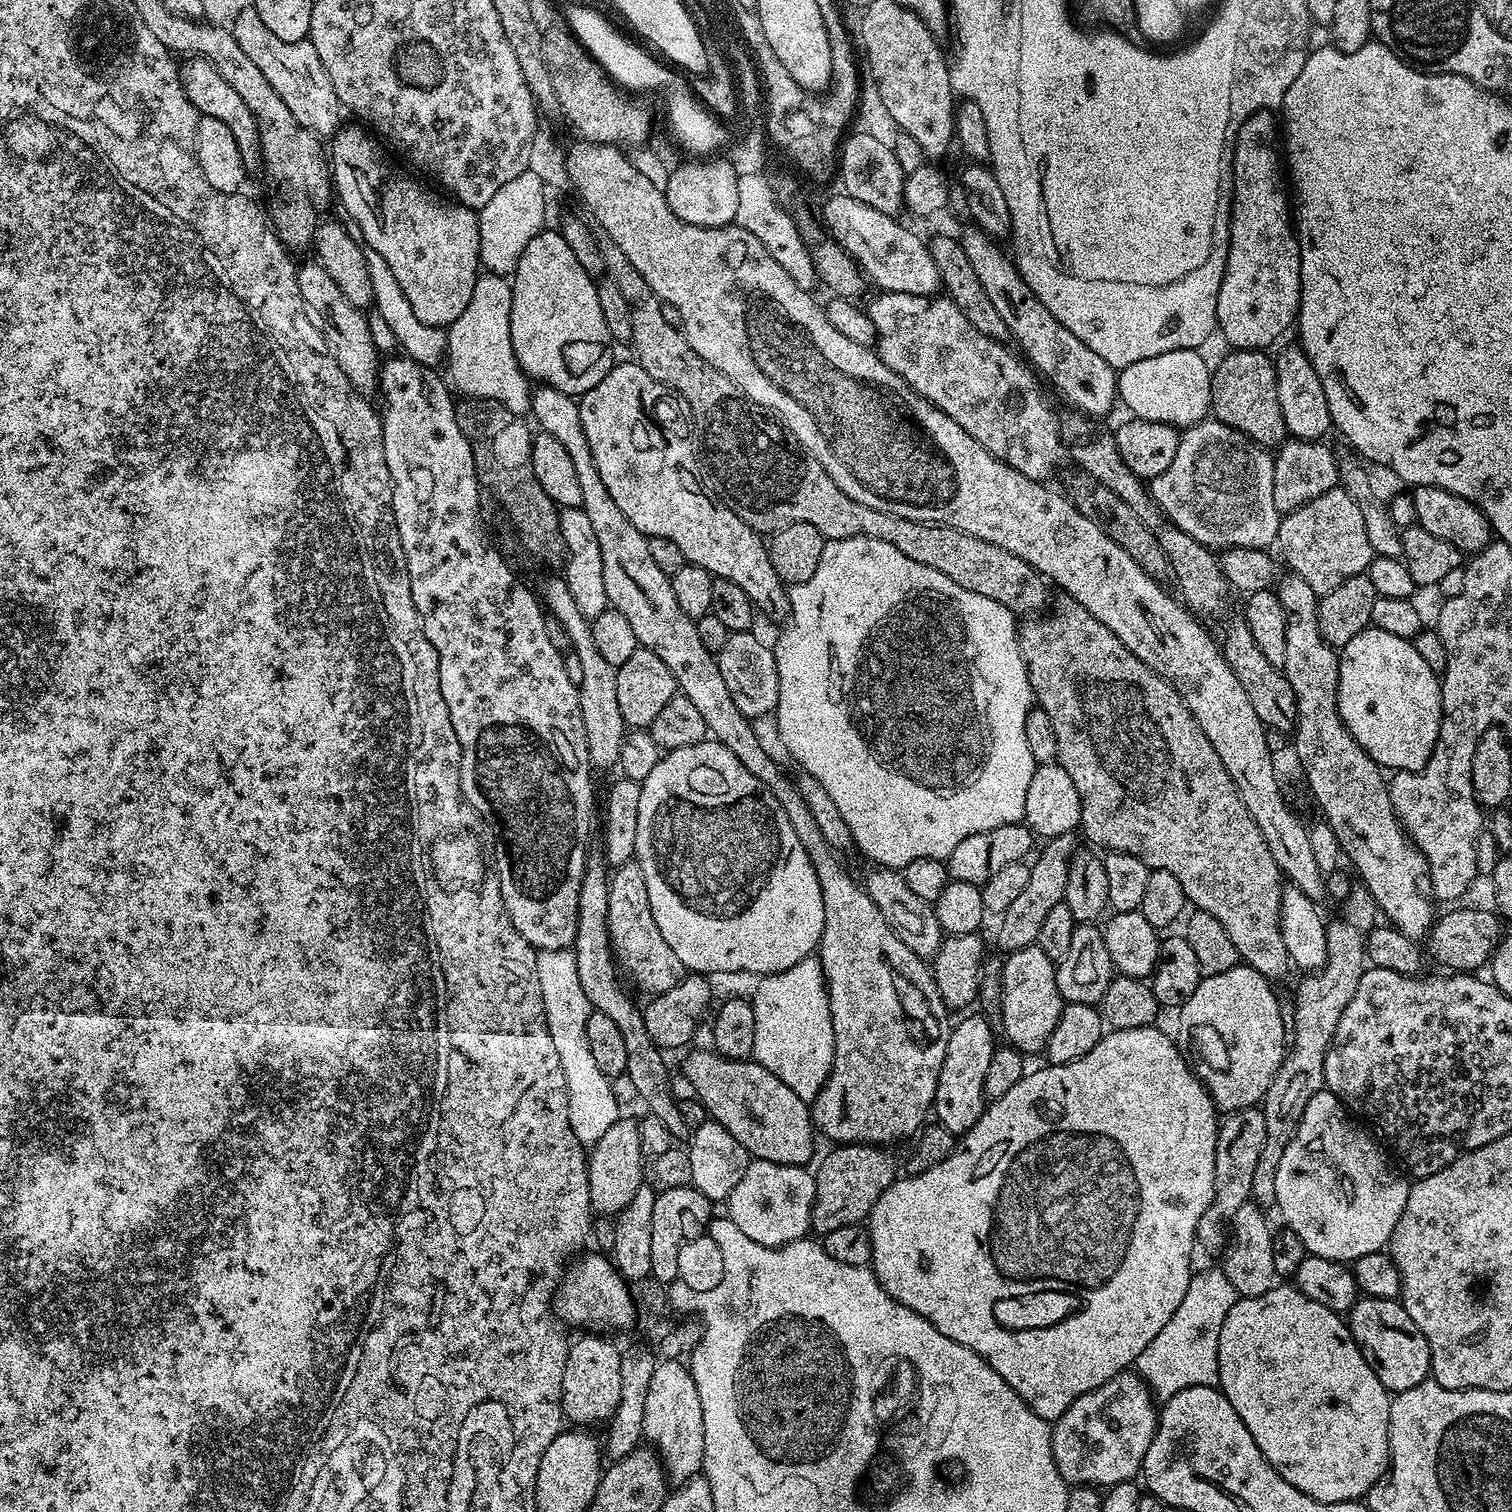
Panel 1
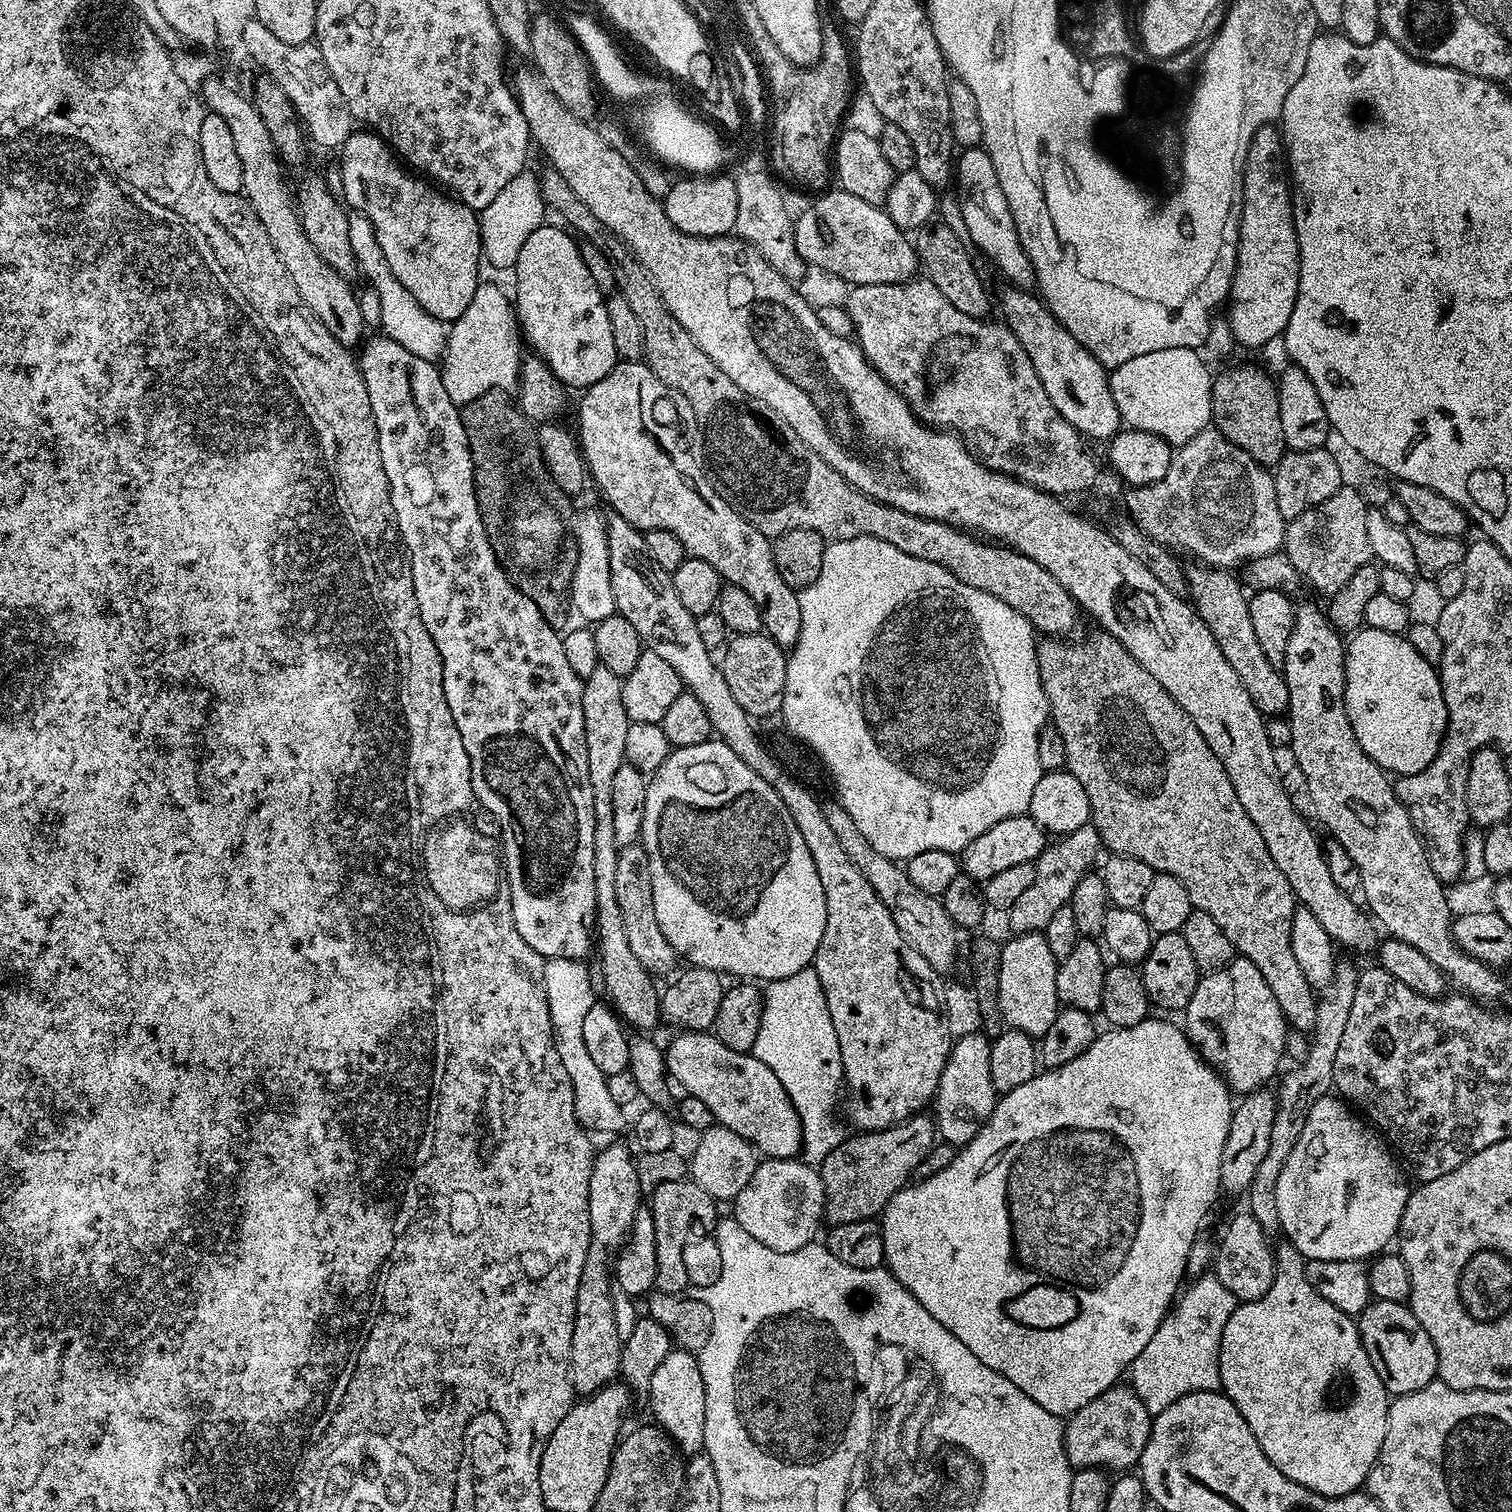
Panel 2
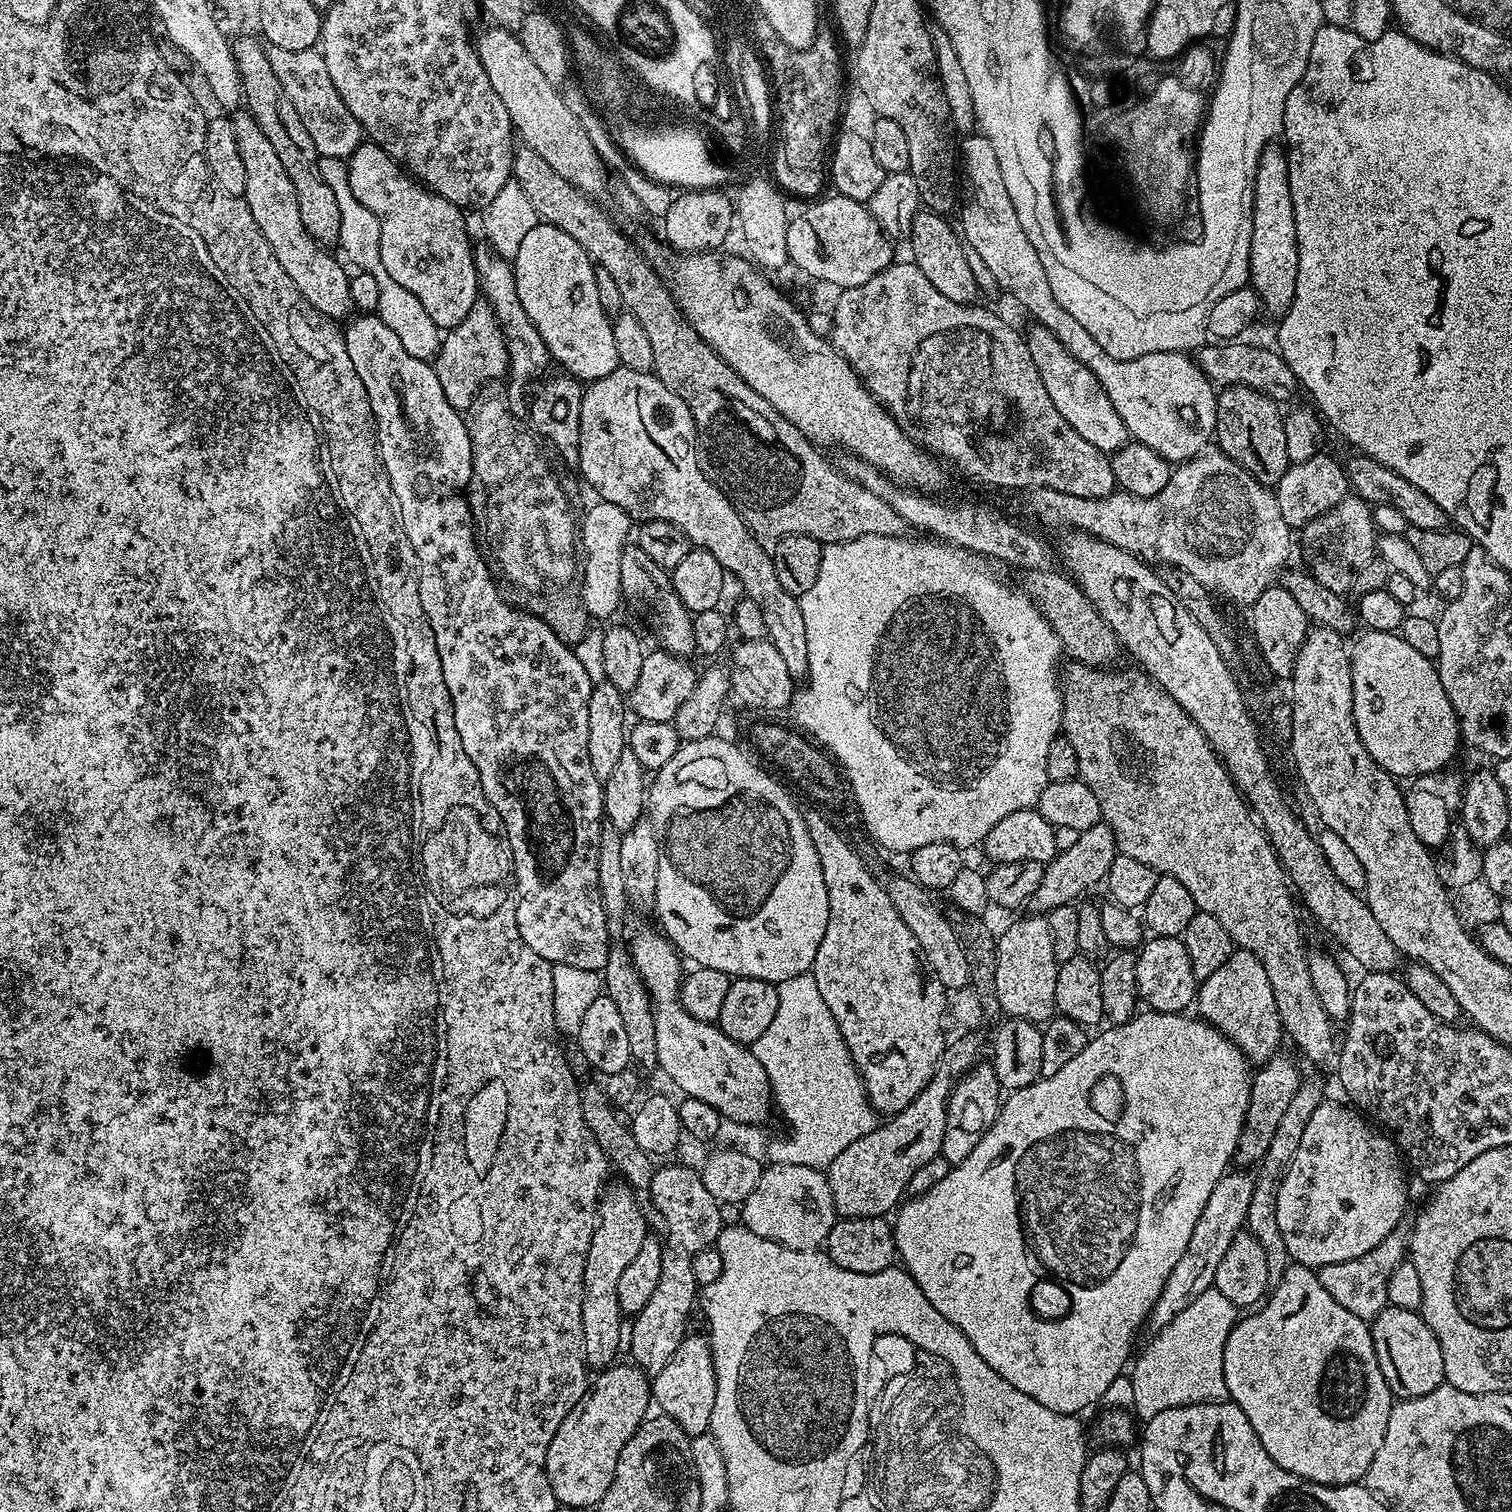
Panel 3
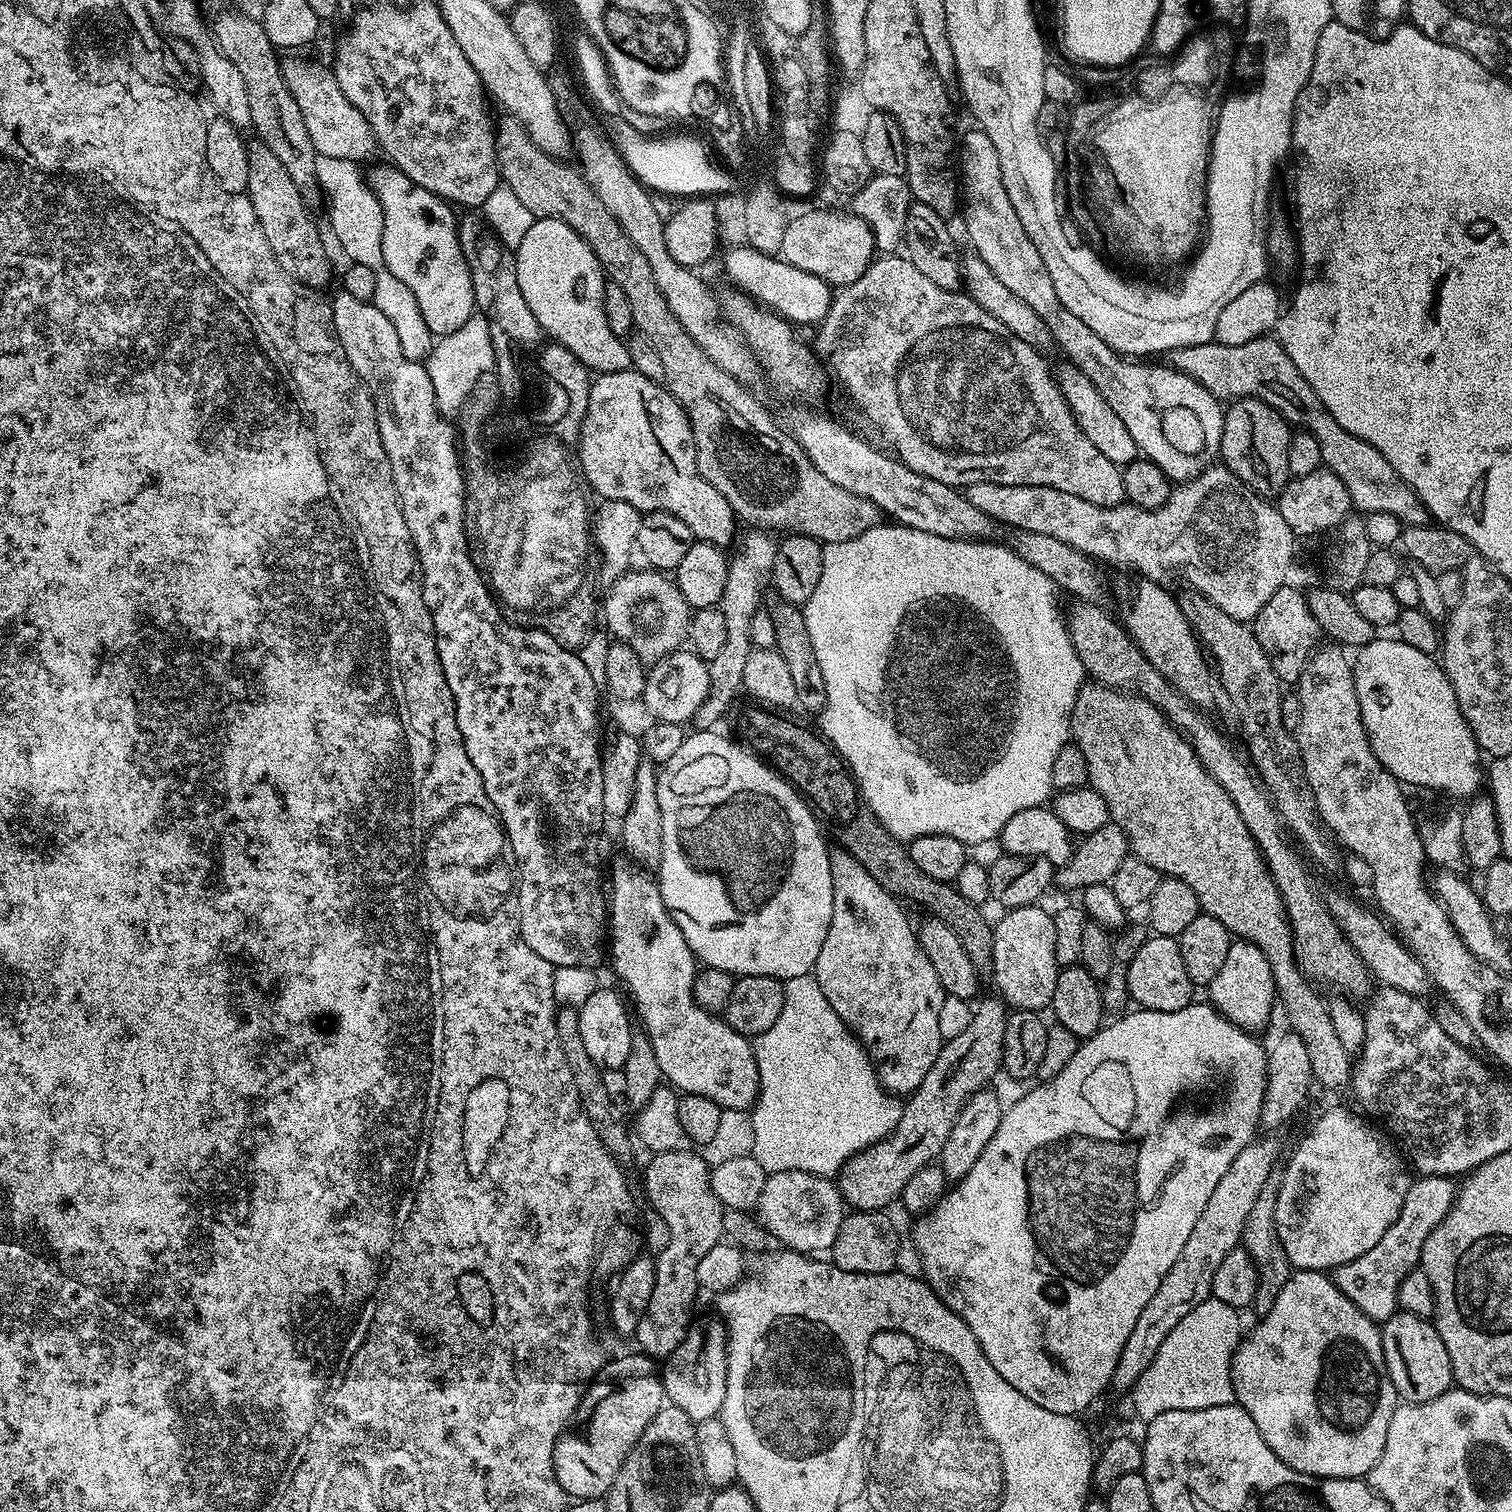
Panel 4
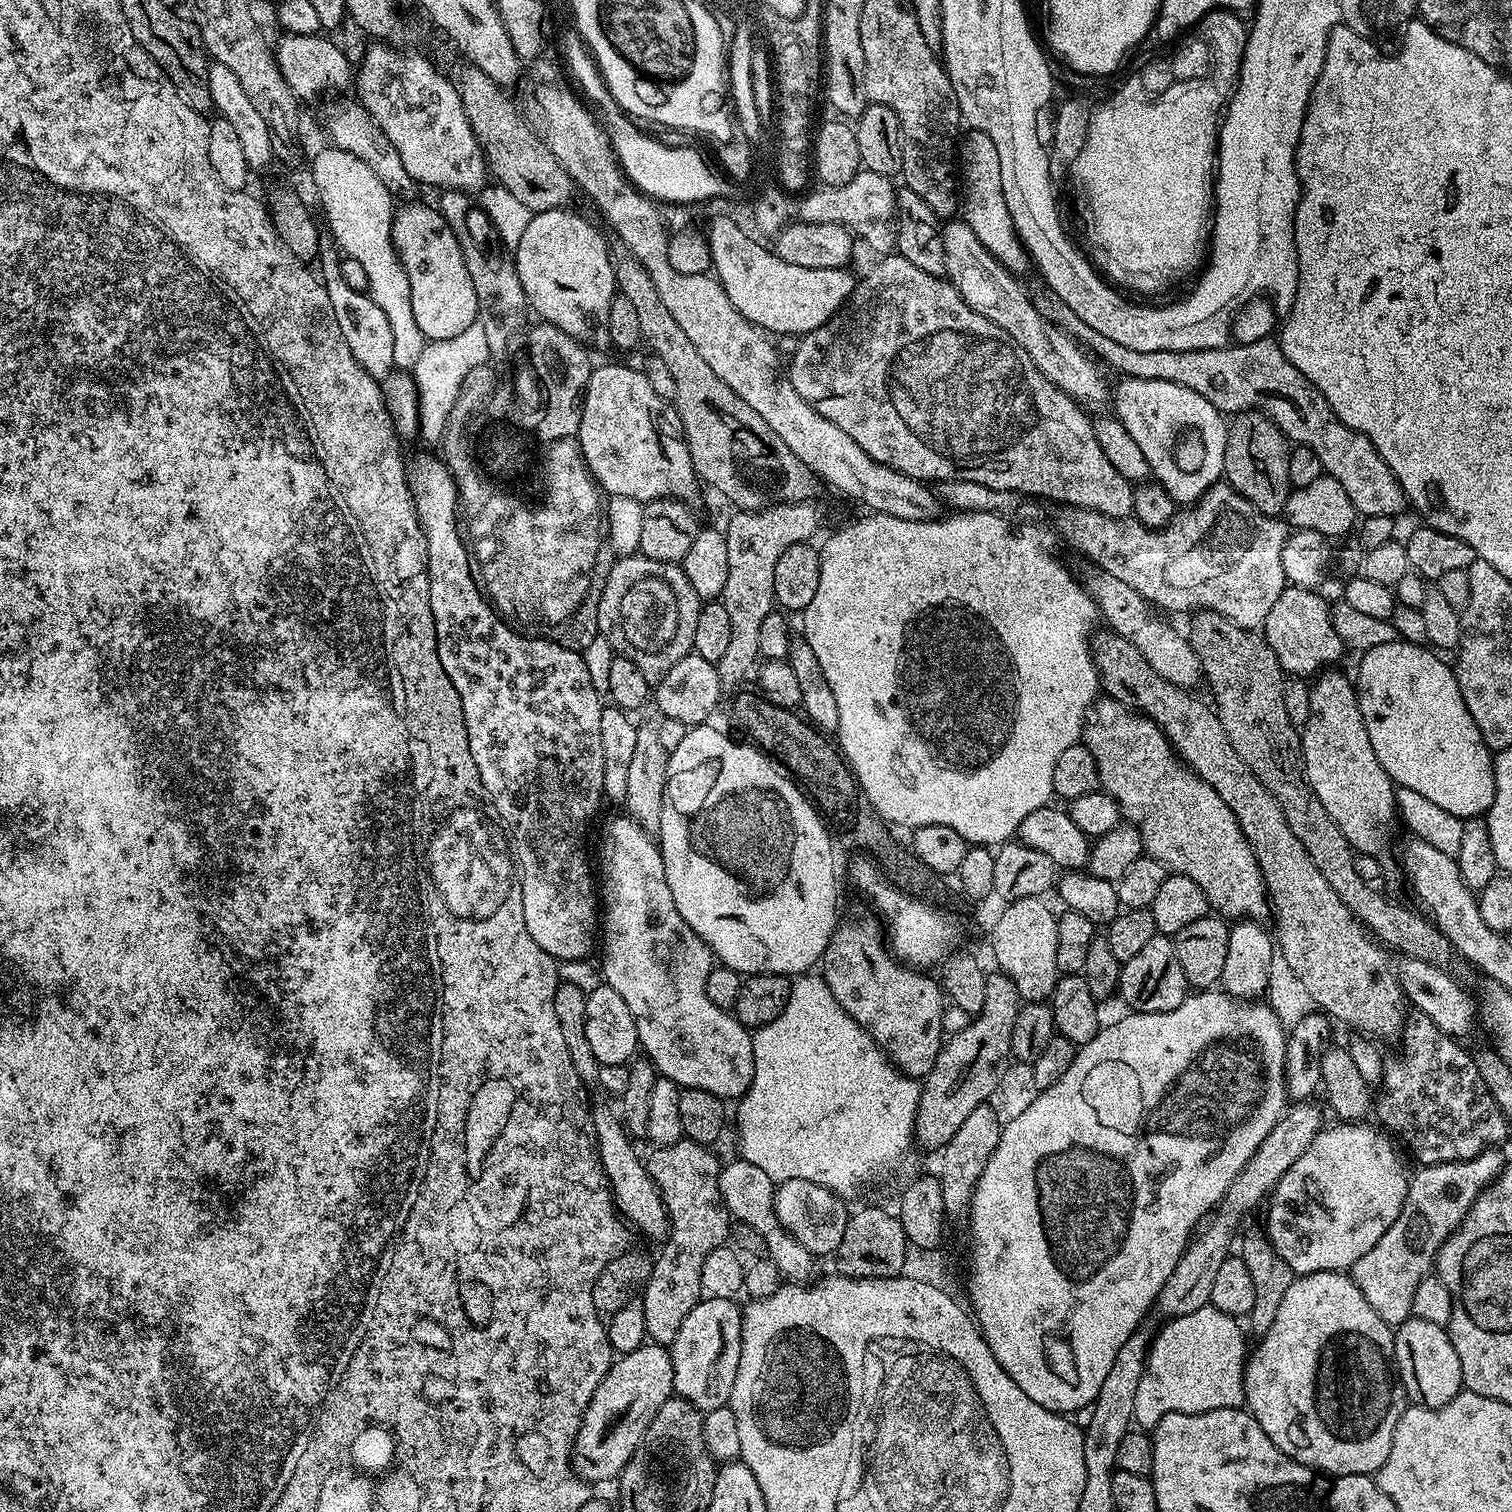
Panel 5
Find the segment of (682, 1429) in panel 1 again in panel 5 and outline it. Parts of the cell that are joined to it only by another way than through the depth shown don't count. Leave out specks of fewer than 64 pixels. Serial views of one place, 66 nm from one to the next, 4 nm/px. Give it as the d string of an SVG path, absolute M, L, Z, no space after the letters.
M709 1296L701 1298L686 1314L678 1338L670 1345L674 1366L673 1393L681 1400L689 1400L695 1408L706 1413L715 1408L725 1407L732 1399L734 1378L738 1378L738 1360L742 1358L742 1308L735 1299Z

